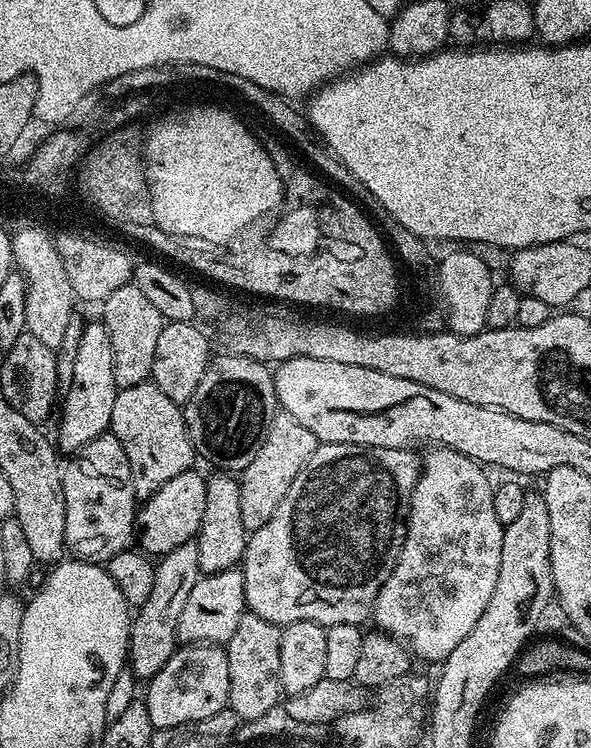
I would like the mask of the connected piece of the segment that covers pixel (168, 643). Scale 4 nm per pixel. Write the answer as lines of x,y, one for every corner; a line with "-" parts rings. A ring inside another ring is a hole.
187,540
178,550
159,557
155,561
154,587
150,590
146,602
135,609
132,627
128,630
127,667
137,681
147,682
166,666
166,662
178,647
176,627
178,618
182,618
182,610
186,606
186,598
190,598
190,590
199,582
202,575
198,566
198,546
195,540

